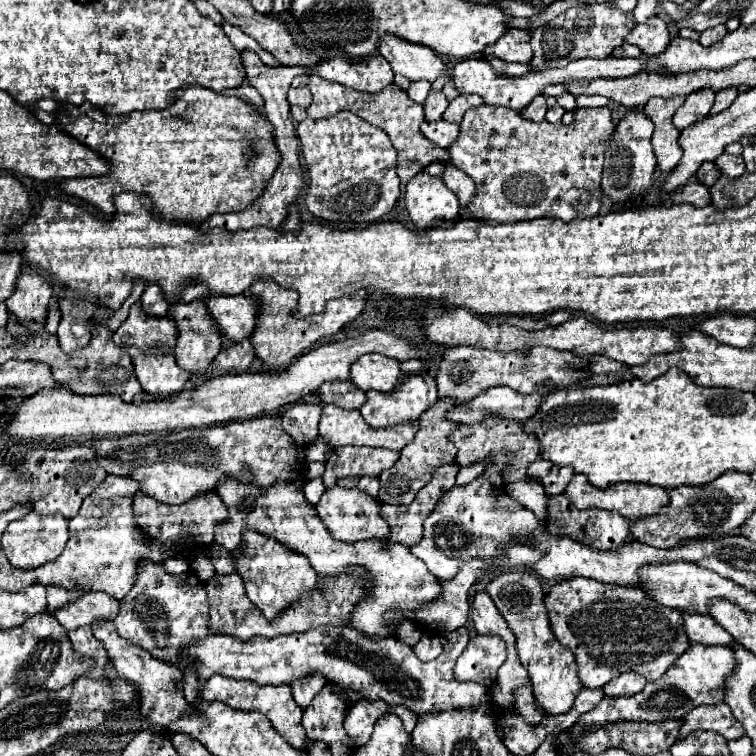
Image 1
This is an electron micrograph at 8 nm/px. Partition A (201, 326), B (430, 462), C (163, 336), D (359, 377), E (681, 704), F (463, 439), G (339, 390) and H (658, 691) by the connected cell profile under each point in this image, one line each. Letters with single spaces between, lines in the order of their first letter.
A
B
C
D
E H
F
G

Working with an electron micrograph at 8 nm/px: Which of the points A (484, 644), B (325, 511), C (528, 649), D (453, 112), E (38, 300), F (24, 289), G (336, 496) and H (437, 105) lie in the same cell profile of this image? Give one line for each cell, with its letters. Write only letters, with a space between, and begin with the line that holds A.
A
B G
C
D
E F
H

